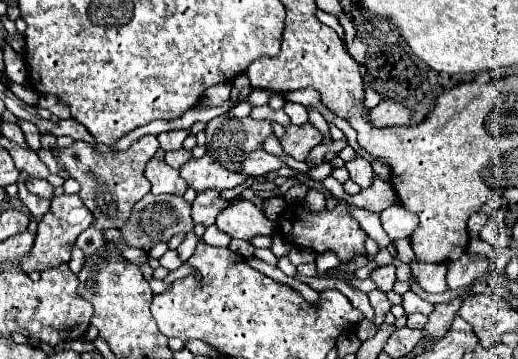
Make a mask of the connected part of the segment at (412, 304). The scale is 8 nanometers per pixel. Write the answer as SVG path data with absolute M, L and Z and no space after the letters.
M407 291L407 293L403 295L403 309L405 309L407 315L411 315L411 313L423 313L423 315L429 315L429 313L433 311L433 305L431 305L429 301L421 299L417 293Z

